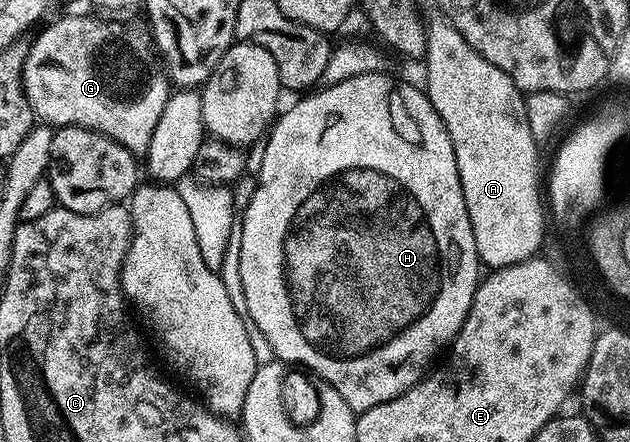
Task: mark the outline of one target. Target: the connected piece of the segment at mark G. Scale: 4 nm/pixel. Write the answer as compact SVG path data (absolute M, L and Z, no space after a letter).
M64 17L61 21L56 21L53 25L42 30L36 37L36 42L28 45L28 58L24 64L24 98L30 103L33 114L41 122L52 127L62 125L82 125L87 129L98 129L102 133L107 133L109 137L123 143L126 148L137 155L147 154L150 147L150 135L154 135L154 127L158 127L158 119L162 119L162 107L166 107L170 96L170 83L166 78L163 68L152 62L152 45L148 42L148 33L144 29L120 29L113 37L104 38L104 29L100 25L95 25L92 21L87 21L84 17Z

